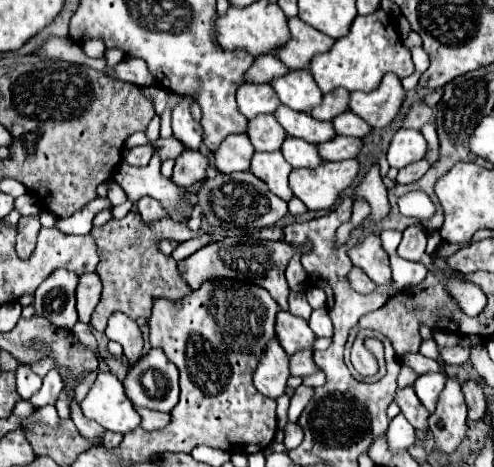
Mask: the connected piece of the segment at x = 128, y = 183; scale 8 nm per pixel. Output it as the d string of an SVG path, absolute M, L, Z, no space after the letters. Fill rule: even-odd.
M154 155L152 161L146 167L130 167L130 165L118 165L118 171L114 173L114 181L126 191L128 199L136 203L142 195L150 195L162 203L170 211L170 217L174 221L184 221L190 215L190 207L186 199L182 197L182 191L178 185L172 183L172 179L166 179L160 173L160 157Z

